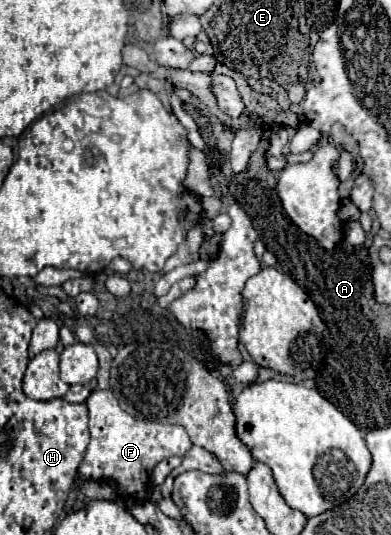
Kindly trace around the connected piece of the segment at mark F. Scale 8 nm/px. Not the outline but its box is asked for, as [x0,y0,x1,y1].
[79,390,193,498]

